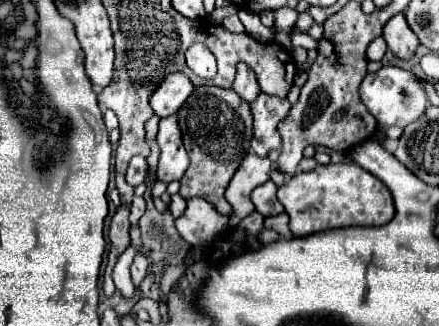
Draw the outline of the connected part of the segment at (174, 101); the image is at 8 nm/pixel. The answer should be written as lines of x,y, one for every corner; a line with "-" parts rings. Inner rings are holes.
179,72
177,74
169,74
159,84
159,88
153,92
153,96
151,96
151,108
161,118
177,114
179,108
191,96
193,90
195,90
195,86
191,84
191,80
185,74
179,74

